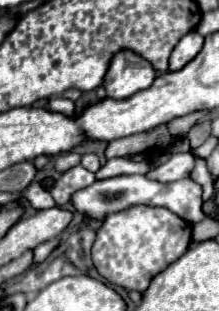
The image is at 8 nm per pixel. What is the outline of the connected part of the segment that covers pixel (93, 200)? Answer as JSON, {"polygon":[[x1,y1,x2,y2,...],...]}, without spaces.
{"polygon":[[119,175,119,177,111,177,111,179,101,179,95,181,89,187,83,187,79,191,75,191,71,195,71,205,75,213,83,213,89,219,101,221,111,213,119,213,125,211,127,207,135,207,135,205,149,205,149,207,167,207,169,211,173,211,175,215,179,215,183,221,187,223,197,223,203,219,203,199,201,199,201,187,191,179,179,179,173,183,159,183,159,181,151,181,143,175]]}

